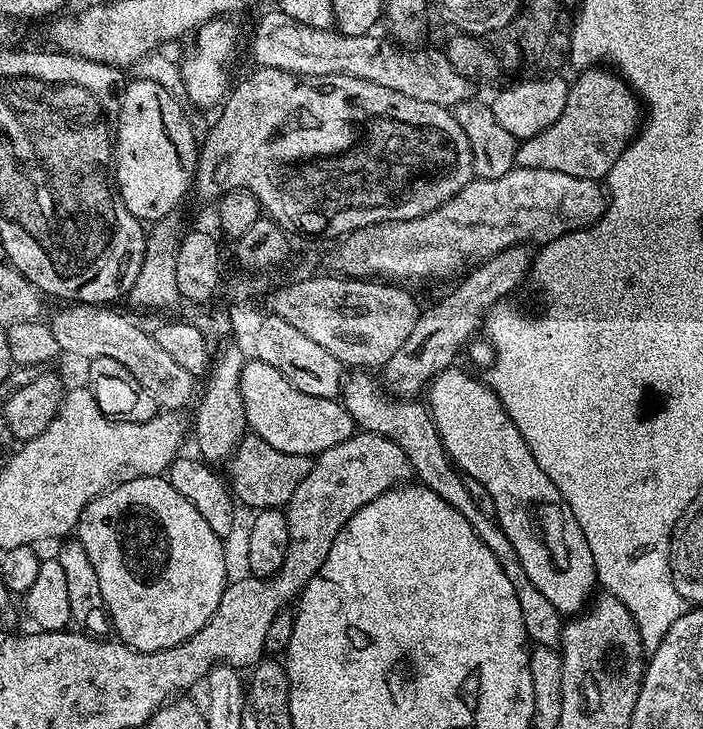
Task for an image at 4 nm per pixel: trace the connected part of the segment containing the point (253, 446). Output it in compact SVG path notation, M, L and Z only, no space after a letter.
M245 434L227 457L226 484L231 495L239 503L241 500L246 507L252 508L251 510L283 509L294 494L294 490L298 490L298 482L302 482L302 478L306 478L306 474L310 474L312 462L313 457L286 454L282 450L274 450L274 446L270 446L270 442L251 434Z

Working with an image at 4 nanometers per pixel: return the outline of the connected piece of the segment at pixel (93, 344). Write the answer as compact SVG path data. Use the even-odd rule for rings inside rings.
M69 303L68 308L61 316L51 317L52 333L55 340L58 342L61 353L68 356L81 356L84 362L97 360L98 358L114 358L114 362L118 362L118 366L122 366L124 371L131 376L145 397L148 396L157 404L157 409L160 410L180 410L183 409L183 404L193 396L197 391L197 377L190 370L183 368L174 358L170 358L170 354L166 354L166 350L162 350L162 346L158 346L155 335L151 331L148 332L144 328L139 328L130 319L122 316L118 312L108 306L99 304L77 304Z

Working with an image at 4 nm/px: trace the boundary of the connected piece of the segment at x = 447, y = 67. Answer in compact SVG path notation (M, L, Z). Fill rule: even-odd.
M273 10L273 12L266 13L257 22L256 29L252 32L252 56L257 60L255 63L262 68L282 70L295 76L332 76L337 72L354 78L366 78L366 82L378 82L378 86L386 86L387 89L405 94L408 98L415 98L418 102L431 102L449 110L473 97L471 81L455 71L454 67L450 65L445 51L439 49L432 52L406 50L400 48L404 46L399 43L391 39L383 40L382 37L376 35L344 36L335 30L310 28L290 18L285 12Z

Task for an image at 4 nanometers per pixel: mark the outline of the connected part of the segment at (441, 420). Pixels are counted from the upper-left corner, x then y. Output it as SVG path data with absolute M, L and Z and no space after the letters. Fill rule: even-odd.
M453 366L439 372L431 380L426 389L426 404L452 463L469 481L477 480L484 487L481 489L490 498L494 498L494 519L513 543L523 569L530 576L530 581L565 617L571 618L583 612L593 599L592 587L595 589L598 581L594 570L594 558L590 554L590 546L586 546L582 526L578 526L562 494L558 494L558 486L554 486L554 482L546 478L542 466L534 462L530 446L526 446L522 434L518 434L518 426L514 426L510 414L502 406L494 390L489 388L483 379L475 380L474 377L467 376L460 366Z

